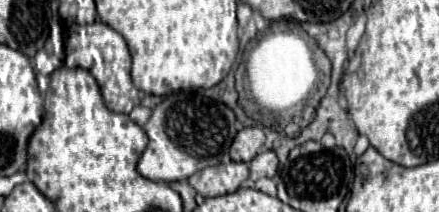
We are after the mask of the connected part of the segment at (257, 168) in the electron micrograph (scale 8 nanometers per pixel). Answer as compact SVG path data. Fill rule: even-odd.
M262 151L254 161L250 161L250 179L258 181L262 177L274 177L278 173L278 157L274 151Z

